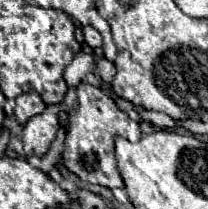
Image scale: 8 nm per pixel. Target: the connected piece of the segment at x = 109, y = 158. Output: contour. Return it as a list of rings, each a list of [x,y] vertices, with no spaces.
[[[88,83],[78,85],[78,103],[68,115],[70,115],[70,131],[66,135],[64,153],[62,153],[64,165],[72,173],[76,173],[82,181],[98,183],[108,189],[124,187],[124,181],[116,167],[114,137],[126,133],[130,117],[122,109],[118,109],[116,101],[106,91],[102,91],[100,87],[92,87]]]

